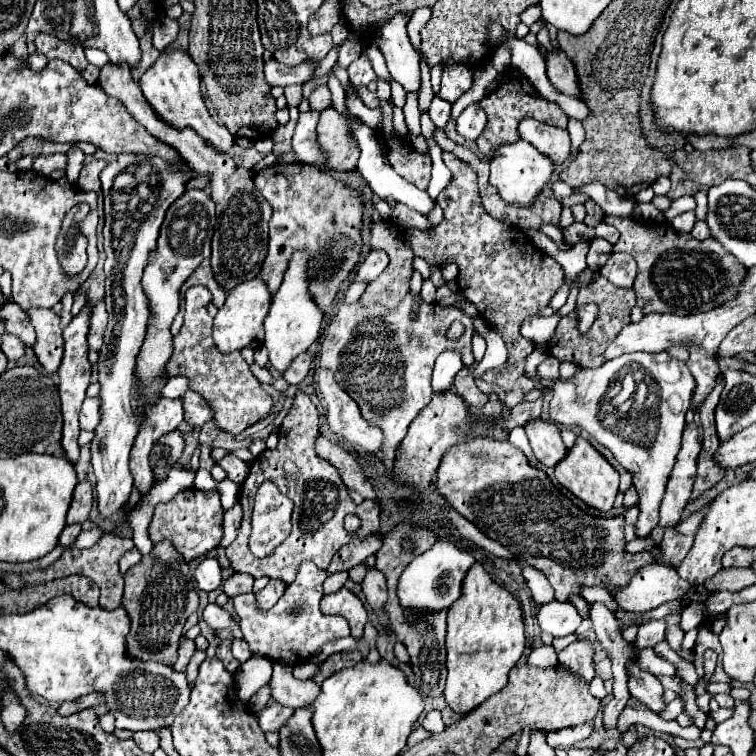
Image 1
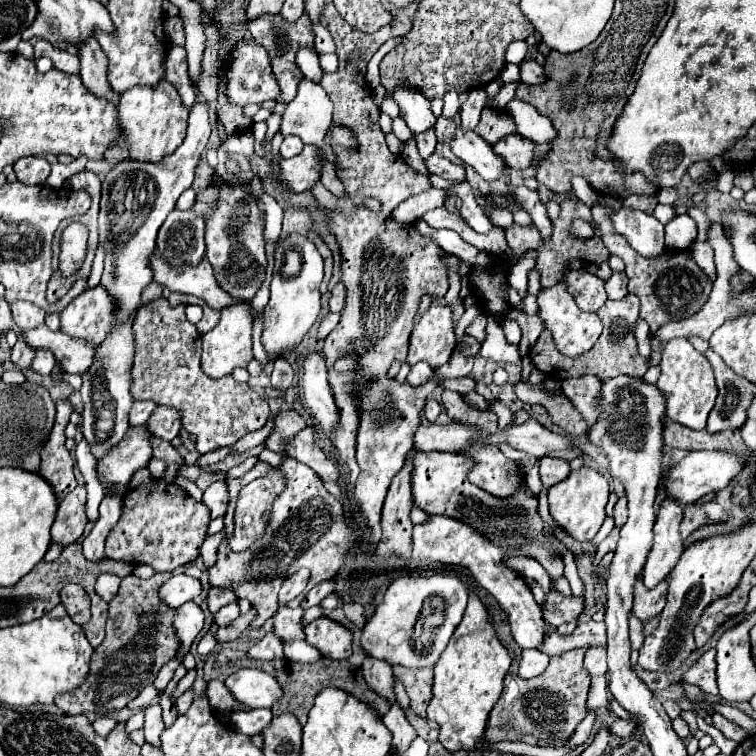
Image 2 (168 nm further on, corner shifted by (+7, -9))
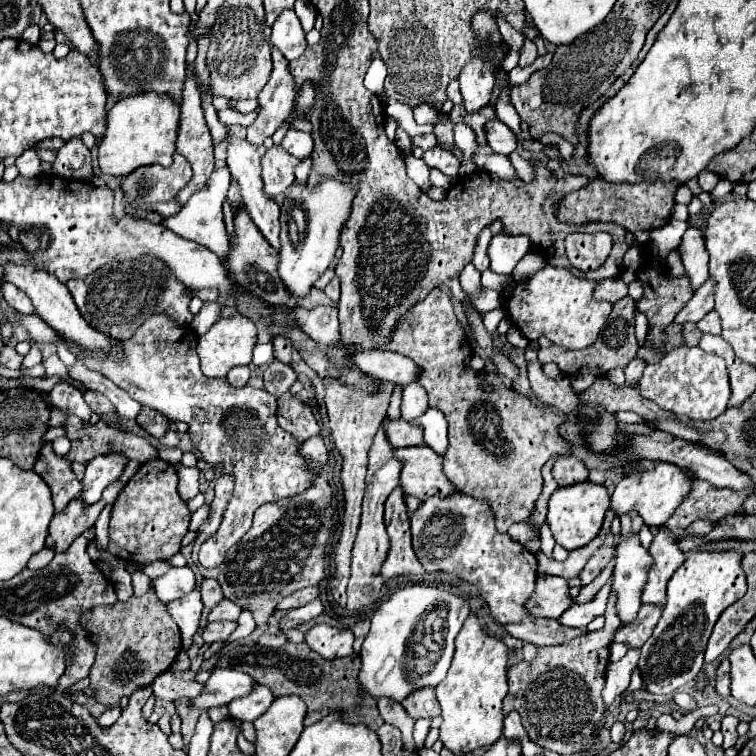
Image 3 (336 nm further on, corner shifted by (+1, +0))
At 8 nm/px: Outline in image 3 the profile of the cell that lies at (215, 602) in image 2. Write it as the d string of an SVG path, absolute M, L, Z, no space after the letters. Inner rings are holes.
M203 580L201 584L201 600L203 600L203 606L205 608L215 608L221 600L223 600L223 592L219 588L219 584L215 580Z

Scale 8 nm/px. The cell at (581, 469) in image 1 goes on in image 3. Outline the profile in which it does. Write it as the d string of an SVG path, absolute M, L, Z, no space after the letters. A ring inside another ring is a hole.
M593 482L573 484L571 488L557 488L549 498L549 512L547 512L547 524L555 542L561 544L565 550L577 550L587 546L603 526L607 500L609 500L607 488Z

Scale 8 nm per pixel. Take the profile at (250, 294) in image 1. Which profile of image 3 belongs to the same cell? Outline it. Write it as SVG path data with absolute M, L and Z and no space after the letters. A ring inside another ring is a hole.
M235 316L231 320L219 320L213 328L199 336L197 354L201 360L201 372L209 378L223 378L235 366L245 366L251 362L251 350L257 342L257 326L247 316Z

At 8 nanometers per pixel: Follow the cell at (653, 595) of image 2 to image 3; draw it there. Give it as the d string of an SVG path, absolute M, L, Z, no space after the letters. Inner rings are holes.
M649 604L641 606L637 618L617 632L615 642L625 642L627 648L641 648L643 642L651 636L659 616L661 616L661 608L653 608Z

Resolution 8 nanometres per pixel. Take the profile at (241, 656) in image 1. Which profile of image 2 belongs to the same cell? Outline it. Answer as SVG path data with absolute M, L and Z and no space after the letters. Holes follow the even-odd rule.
M255 667L237 669L233 675L225 679L225 685L247 707L273 707L283 699L283 689L277 679L269 673L263 673Z

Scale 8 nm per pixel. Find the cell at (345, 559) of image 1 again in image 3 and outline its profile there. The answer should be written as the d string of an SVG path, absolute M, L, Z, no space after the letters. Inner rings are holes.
M311 586L311 588L303 588L299 592L293 592L291 596L287 596L283 602L277 604L277 610L293 610L293 608L299 608L299 606L305 606L307 602L315 600L319 596L319 588L317 586Z

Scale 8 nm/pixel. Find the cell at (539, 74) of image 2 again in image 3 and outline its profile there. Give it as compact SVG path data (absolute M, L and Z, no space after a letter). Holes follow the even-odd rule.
M525 40L525 42L523 42L523 48L521 48L521 52L519 52L519 66L527 66L527 64L535 62L535 58L537 58L537 48L535 48L535 44L533 44L531 40Z

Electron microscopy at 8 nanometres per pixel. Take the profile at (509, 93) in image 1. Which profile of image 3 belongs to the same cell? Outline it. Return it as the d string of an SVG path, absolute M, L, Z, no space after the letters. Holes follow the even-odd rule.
M485 106L485 108L481 108L479 112L465 114L465 118L463 118L463 122L475 132L475 140L477 140L479 146L485 146L485 144L487 144L487 140L485 140L485 132L483 132L483 126L485 126L485 122L487 122L491 116L495 116L495 110L493 110L491 106Z

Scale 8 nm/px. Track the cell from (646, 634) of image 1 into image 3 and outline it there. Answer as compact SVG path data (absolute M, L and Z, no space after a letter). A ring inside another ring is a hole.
M691 552L681 568L671 576L663 616L649 640L643 644L639 658L639 672L651 694L667 696L683 684L695 680L701 672L705 646L717 618L747 592L747 582L743 570L739 568L741 558L743 556L737 552Z

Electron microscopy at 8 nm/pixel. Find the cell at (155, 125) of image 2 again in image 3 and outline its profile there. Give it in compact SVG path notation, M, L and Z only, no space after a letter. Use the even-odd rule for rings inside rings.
M127 96L107 112L107 128L99 142L99 166L103 174L127 176L139 166L173 162L175 140L179 128L179 108L167 96Z

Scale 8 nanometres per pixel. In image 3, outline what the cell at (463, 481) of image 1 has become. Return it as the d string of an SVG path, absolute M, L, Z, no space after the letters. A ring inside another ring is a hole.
M411 446L395 450L395 458L403 462L401 470L401 490L405 494L427 500L429 496L449 496L455 492L451 482L443 474L443 456L435 456L431 448Z

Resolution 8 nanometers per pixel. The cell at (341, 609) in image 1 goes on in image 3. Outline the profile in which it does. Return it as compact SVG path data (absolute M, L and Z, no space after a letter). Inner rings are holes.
M315 624L305 634L307 646L311 646L317 654L327 660L343 658L353 652L353 632L351 630L337 630L327 624Z

